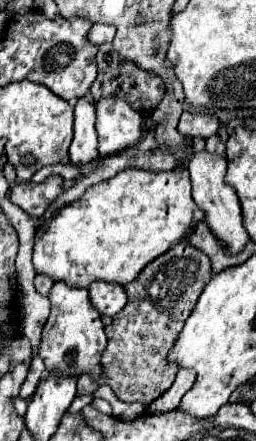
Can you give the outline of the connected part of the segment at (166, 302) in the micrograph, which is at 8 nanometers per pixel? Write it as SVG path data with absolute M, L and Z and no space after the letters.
M182 241L176 249L170 249L164 257L152 261L140 277L130 281L126 285L128 305L106 327L108 345L100 359L104 377L92 379L88 375L80 375L78 395L94 393L98 387L110 385L120 401L150 405L156 397L160 397L174 383L178 373L176 365L168 365L168 353L206 285L206 275L208 279L212 277L206 253L188 241Z

